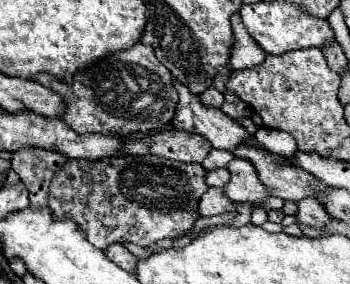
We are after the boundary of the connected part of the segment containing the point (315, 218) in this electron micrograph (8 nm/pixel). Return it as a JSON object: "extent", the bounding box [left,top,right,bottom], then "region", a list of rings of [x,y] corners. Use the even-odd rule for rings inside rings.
{"extent":[297,198,329,226],"region":[[[305,198],[303,202],[297,204],[297,220],[299,224],[307,224],[307,226],[323,226],[325,222],[329,222],[329,214],[327,210],[315,200],[315,198]]]}

